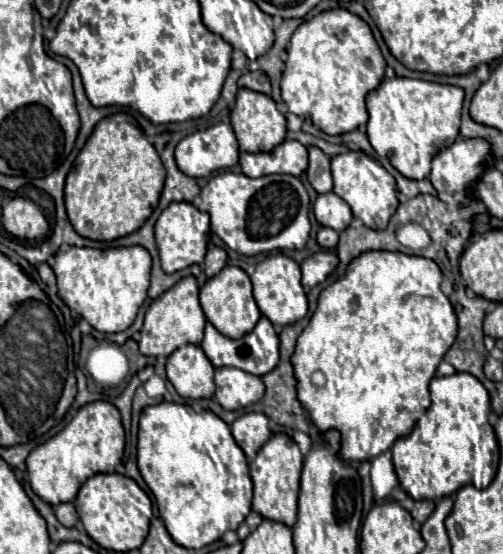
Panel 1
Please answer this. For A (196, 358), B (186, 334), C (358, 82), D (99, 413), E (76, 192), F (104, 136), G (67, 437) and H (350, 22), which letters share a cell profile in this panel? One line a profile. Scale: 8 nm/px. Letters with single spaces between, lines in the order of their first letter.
A
B
C H
D G
E F

